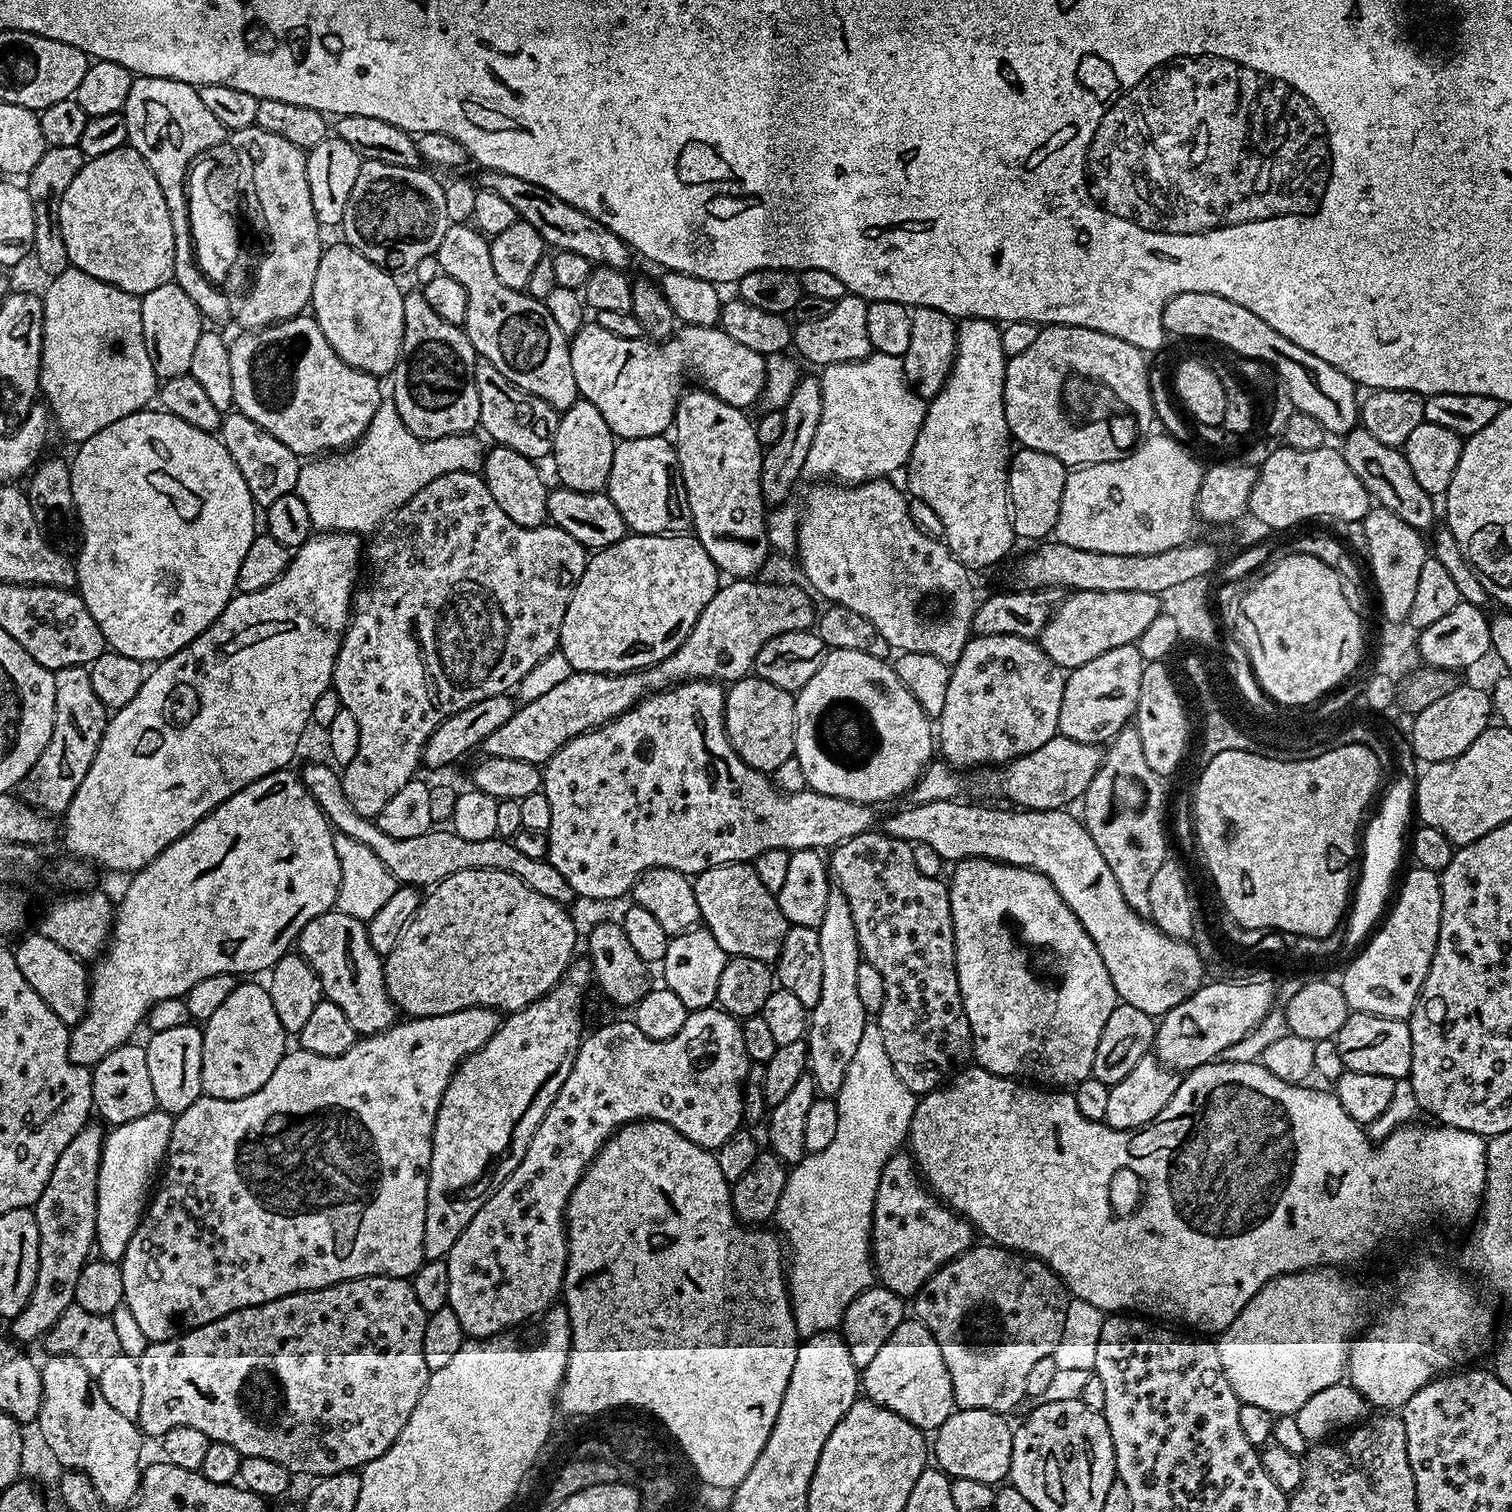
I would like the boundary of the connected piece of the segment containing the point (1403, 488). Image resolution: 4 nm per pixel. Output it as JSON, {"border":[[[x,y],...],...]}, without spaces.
{"border":[[[1357,426],[1343,437],[1342,451],[1350,470],[1358,474],[1362,486],[1366,486],[1369,497],[1379,507],[1390,510],[1390,514],[1398,514],[1398,518],[1402,518],[1406,526],[1414,526],[1414,530],[1422,534],[1427,533],[1437,523],[1436,508],[1432,505],[1435,504],[1434,498],[1426,494],[1422,486],[1418,486],[1418,478],[1414,478],[1414,470],[1410,470],[1410,462],[1406,462],[1401,449],[1378,442],[1374,434],[1367,432],[1363,426]]]}

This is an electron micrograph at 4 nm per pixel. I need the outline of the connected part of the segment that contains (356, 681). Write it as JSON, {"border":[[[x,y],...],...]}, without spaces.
{"border":[[[455,472],[454,474],[442,474],[442,478],[434,478],[434,482],[430,482],[426,486],[422,486],[422,490],[418,490],[418,494],[414,494],[414,498],[410,498],[396,512],[393,512],[374,533],[372,545],[367,545],[366,560],[372,563],[372,585],[369,588],[361,587],[358,595],[354,600],[355,615],[348,621],[348,628],[344,631],[344,640],[340,643],[338,650],[338,658],[334,662],[334,674],[332,675],[332,686],[338,698],[340,699],[340,707],[350,710],[350,714],[354,714],[354,718],[358,718],[358,754],[354,754],[354,762],[343,765],[340,781],[342,782],[342,790],[346,794],[346,802],[350,802],[350,806],[363,816],[374,818],[382,810],[382,806],[386,806],[386,802],[390,802],[390,798],[394,798],[394,794],[398,794],[398,790],[402,790],[402,786],[406,786],[406,782],[410,782],[416,775],[416,767],[421,767],[421,756],[427,740],[436,730],[442,721],[450,718],[460,710],[466,710],[466,706],[474,706],[474,702],[482,702],[482,698],[490,698],[491,696],[503,696],[511,693],[513,689],[519,685],[522,678],[526,678],[526,674],[530,674],[530,670],[534,670],[534,666],[538,666],[538,662],[542,662],[542,658],[546,658],[554,651],[557,651],[560,642],[560,631],[562,630],[562,618],[566,618],[566,606],[570,606],[570,594],[574,590],[574,586],[578,582],[578,578],[582,578],[582,570],[588,564],[589,553],[578,542],[578,538],[570,538],[570,534],[566,534],[566,530],[557,528],[551,522],[540,524],[536,528],[527,528],[526,526],[518,526],[518,522],[513,522],[510,518],[506,518],[502,506],[498,506],[498,502],[494,502],[494,494],[490,494],[490,490],[486,486],[483,475],[474,472]]]}

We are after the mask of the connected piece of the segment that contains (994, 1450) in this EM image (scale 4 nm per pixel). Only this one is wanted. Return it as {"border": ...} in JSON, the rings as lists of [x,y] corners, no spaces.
{"border":[[[956,1408],[934,1433],[934,1460],[940,1471],[950,1478],[978,1478],[993,1486],[1007,1481],[1012,1471],[1014,1428],[1004,1420],[999,1412]]]}

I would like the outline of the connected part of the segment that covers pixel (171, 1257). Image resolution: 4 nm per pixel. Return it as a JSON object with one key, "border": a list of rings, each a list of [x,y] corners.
{"border":[[[463,1008],[454,1010],[454,1014],[408,1018],[403,1021],[405,1024],[397,1022],[384,1032],[357,1039],[350,1050],[337,1056],[314,1054],[296,1046],[285,1052],[274,1074],[260,1090],[233,1100],[202,1094],[194,1106],[186,1106],[186,1110],[172,1121],[168,1154],[162,1161],[162,1171],[144,1219],[138,1230],[134,1230],[126,1254],[118,1261],[122,1270],[123,1304],[130,1308],[148,1341],[172,1340],[189,1328],[201,1328],[231,1312],[253,1308],[295,1292],[313,1292],[344,1280],[363,1276],[412,1277],[425,1261],[422,1238],[426,1230],[426,1190],[434,1122],[442,1094],[446,1094],[446,1086],[456,1073],[456,1067],[494,1038],[501,1019],[501,1013],[494,1008]]]}

